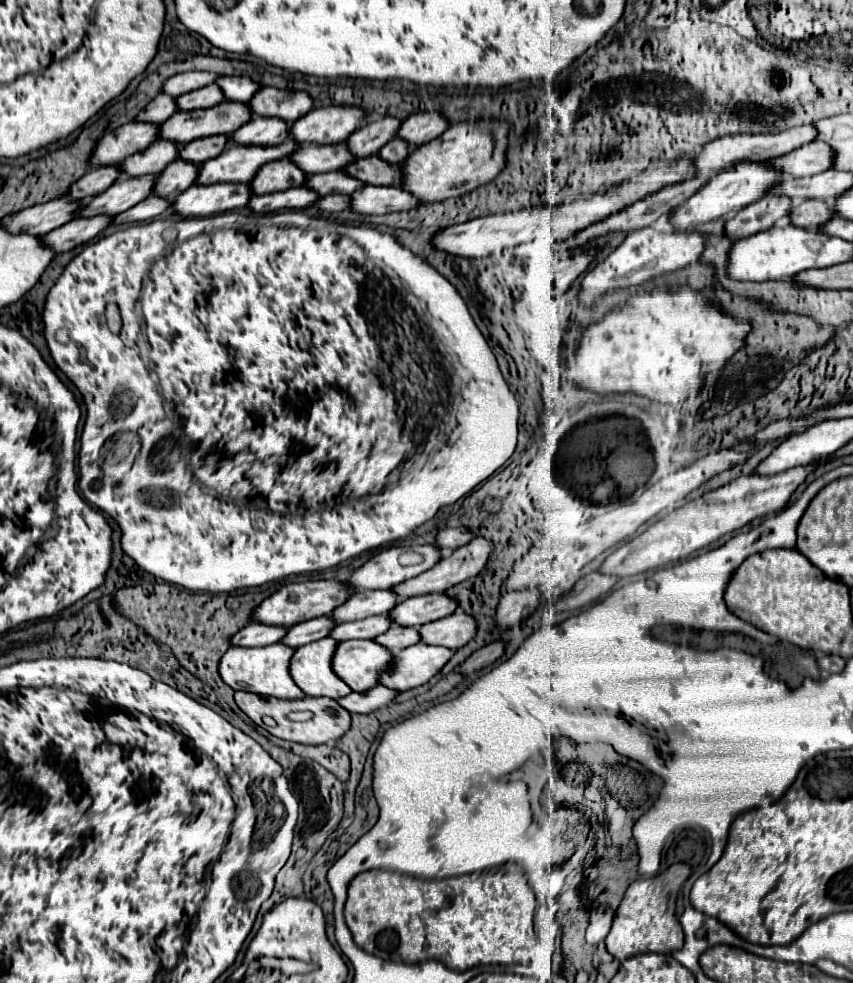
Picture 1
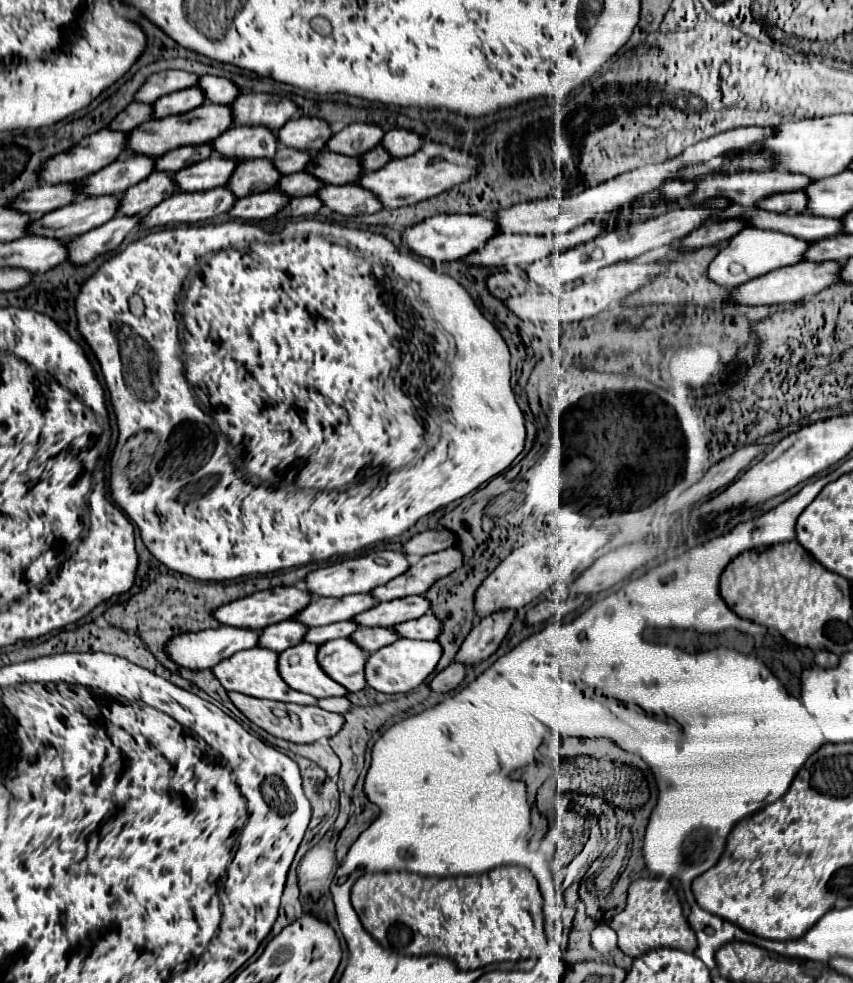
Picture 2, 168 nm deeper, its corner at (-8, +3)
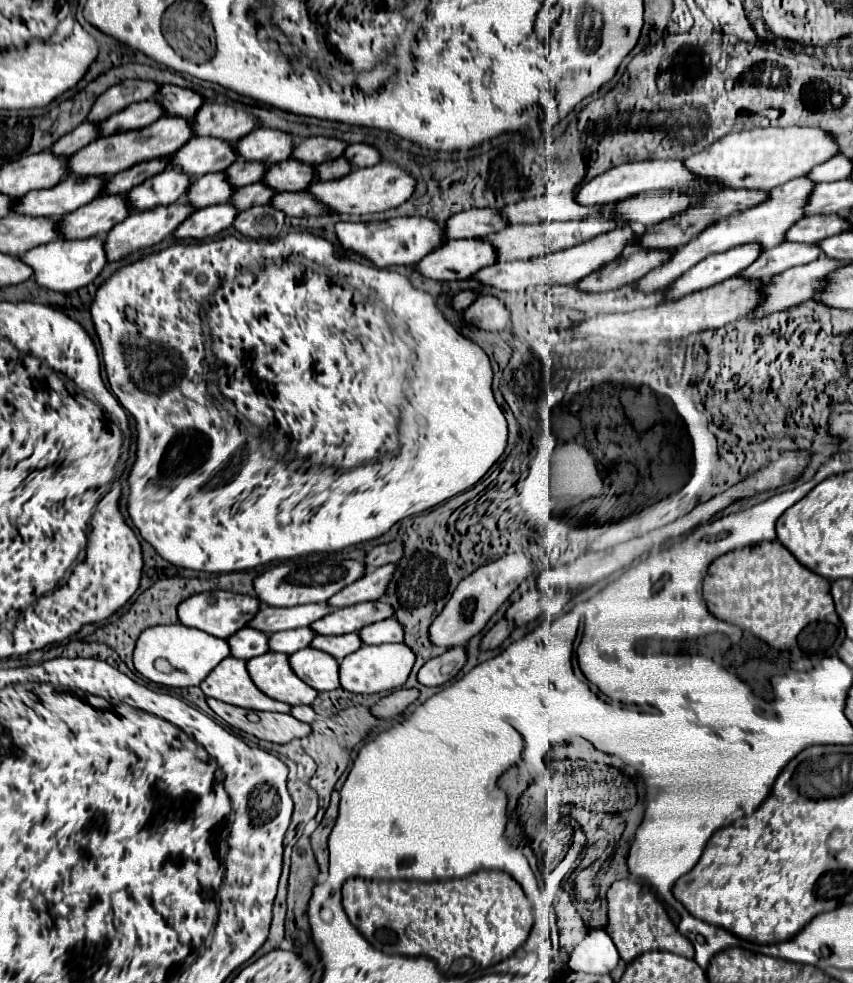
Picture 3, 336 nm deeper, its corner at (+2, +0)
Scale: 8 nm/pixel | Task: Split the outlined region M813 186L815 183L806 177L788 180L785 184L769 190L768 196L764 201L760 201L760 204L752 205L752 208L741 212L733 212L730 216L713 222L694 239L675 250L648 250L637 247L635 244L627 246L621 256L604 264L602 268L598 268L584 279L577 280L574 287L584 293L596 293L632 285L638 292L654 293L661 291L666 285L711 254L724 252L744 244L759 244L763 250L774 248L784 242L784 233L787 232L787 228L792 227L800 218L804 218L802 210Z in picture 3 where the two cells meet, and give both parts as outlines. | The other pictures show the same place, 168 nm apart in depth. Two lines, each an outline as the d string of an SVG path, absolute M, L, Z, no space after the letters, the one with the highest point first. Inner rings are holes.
M798 177L788 180L777 188L772 188L764 201L760 201L760 204L752 205L752 208L744 209L741 212L733 212L730 216L713 222L696 235L694 239L689 240L687 244L675 249L663 264L659 264L657 268L652 268L650 272L636 279L631 285L638 292L654 293L661 291L666 285L672 283L689 268L711 254L724 252L744 244L759 244L763 250L780 245L784 242L784 233L787 232L787 228L792 227L800 218L804 218L804 211L802 210L813 186L815 186L815 183L812 183L806 177Z
M635 244L627 246L621 256L604 264L584 279L577 280L574 287L584 293L596 293L631 285L652 268L657 268L659 264L668 260L673 251L648 250Z

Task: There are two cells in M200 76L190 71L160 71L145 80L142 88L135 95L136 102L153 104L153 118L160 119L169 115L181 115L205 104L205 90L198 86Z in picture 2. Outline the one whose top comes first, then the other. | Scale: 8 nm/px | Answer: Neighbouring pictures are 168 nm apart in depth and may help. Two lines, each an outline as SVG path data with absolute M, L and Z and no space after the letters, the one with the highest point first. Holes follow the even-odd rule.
M160 71L145 80L135 95L136 102L154 104L160 97L198 85L200 76L190 71Z
M198 85L182 89L182 91L175 91L154 102L153 118L160 119L169 115L181 115L181 113L190 112L199 105L205 104L205 101L205 90L202 90Z

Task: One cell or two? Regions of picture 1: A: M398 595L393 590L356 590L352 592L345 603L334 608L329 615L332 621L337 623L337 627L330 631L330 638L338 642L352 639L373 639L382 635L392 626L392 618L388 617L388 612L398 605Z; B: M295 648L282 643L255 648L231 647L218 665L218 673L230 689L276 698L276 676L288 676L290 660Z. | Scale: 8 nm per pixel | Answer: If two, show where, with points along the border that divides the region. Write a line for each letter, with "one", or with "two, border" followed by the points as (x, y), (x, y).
A: two, border (386, 615), (369, 615), (361, 619), (343, 621), (337, 624)
B: one

